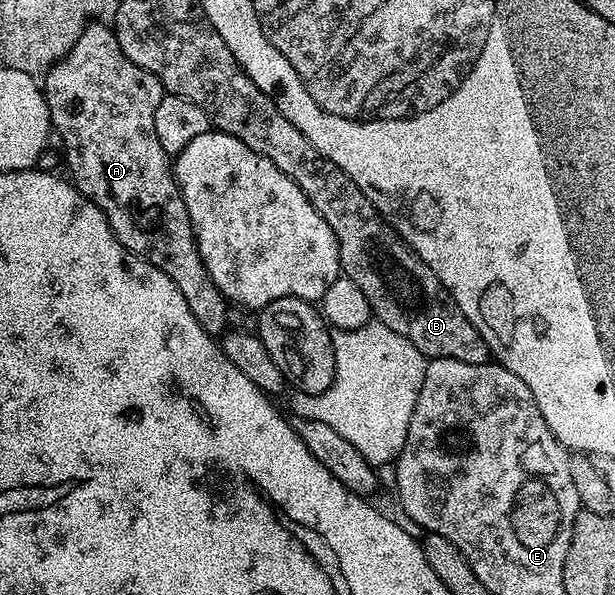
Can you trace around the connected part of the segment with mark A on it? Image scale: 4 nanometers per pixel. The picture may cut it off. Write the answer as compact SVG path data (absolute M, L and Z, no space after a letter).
M90 22L70 52L53 65L44 80L43 91L52 131L61 135L61 144L65 147L63 160L65 164L69 163L68 175L73 187L103 210L115 238L119 238L127 251L151 262L151 266L163 270L163 274L175 282L179 294L187 298L195 322L199 322L209 336L220 337L229 328L231 308L203 266L191 218L173 174L170 153L165 152L163 146L159 146L159 138L155 138L155 106L159 106L163 95L159 78L123 54L117 33L110 25Z

